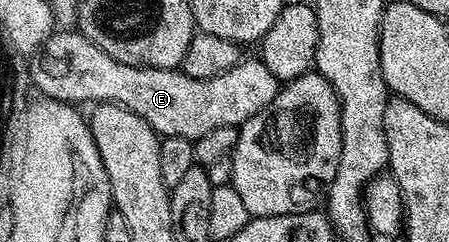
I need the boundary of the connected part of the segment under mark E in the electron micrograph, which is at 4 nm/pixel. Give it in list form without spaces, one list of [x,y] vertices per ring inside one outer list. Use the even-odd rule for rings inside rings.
[[[55,31],[46,40],[45,45],[38,50],[32,58],[33,63],[28,66],[32,84],[42,98],[50,101],[93,101],[92,103],[112,103],[121,108],[139,115],[139,119],[154,129],[161,137],[182,137],[195,142],[207,131],[215,131],[215,127],[227,127],[228,125],[242,126],[247,119],[251,119],[259,111],[270,108],[273,100],[279,92],[279,82],[271,71],[260,59],[242,59],[237,62],[231,71],[223,71],[223,75],[215,75],[215,79],[191,79],[180,68],[175,69],[144,69],[127,63],[119,63],[107,55],[91,39],[83,34],[70,31],[61,33]]]

